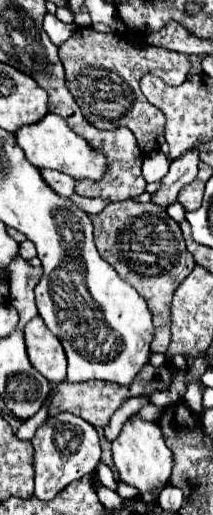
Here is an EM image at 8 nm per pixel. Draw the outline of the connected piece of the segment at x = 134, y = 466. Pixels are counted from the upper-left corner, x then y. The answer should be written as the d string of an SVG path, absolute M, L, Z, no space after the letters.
M132 416L124 424L120 436L112 442L112 460L118 470L118 478L124 484L136 486L140 492L160 490L172 474L172 452L164 444L160 428L156 426L156 422L146 422L140 416Z

